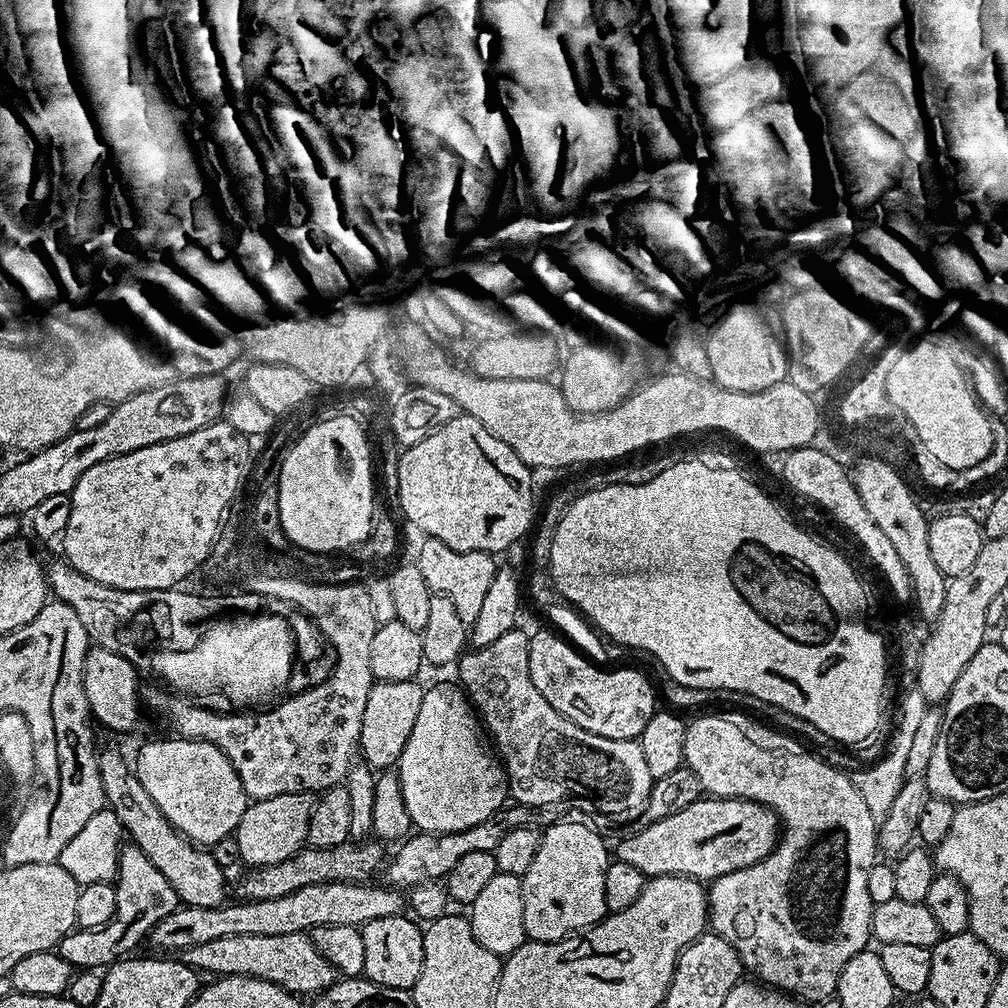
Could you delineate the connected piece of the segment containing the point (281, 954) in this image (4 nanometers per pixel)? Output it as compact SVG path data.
M295 932L294 934L238 934L230 938L214 938L214 942L202 942L193 948L187 948L182 953L185 964L191 964L201 973L213 972L213 977L222 976L253 976L284 988L301 998L312 998L325 992L332 984L336 983L338 973L326 958L322 958L320 951L314 946L311 935Z

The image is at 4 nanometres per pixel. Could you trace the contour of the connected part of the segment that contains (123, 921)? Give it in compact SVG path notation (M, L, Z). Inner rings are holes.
M131 842L125 843L120 850L120 868L116 871L114 881L116 897L118 898L118 906L114 910L114 918L110 918L110 922L101 928L80 928L73 930L60 939L58 951L60 956L66 962L72 964L76 970L100 970L105 966L111 966L117 960L127 957L140 943L147 941L150 934L154 930L154 926L158 926L158 922L162 922L162 918L166 918L166 914L170 914L178 906L178 897L174 886L170 886L170 882L166 882L166 877L162 874L162 870L158 870L158 866L154 866L154 862L150 862L150 858L146 858L146 854L142 854L142 850L136 844Z

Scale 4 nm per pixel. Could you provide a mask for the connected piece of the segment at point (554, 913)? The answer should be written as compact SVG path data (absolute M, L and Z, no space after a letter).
M558 822L543 829L538 854L534 854L534 862L530 862L530 870L522 877L524 882L524 934L528 940L551 942L562 940L565 936L579 933L591 928L604 919L608 912L604 887L606 886L606 870L610 863L610 848L607 848L605 837L594 830L586 830L586 826L578 826L578 822Z

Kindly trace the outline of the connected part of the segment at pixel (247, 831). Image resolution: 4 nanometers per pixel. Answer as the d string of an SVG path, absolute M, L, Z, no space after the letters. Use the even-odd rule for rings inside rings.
M287 792L274 798L254 800L242 814L234 833L236 852L253 869L282 862L305 847L312 817L313 797L307 792Z

